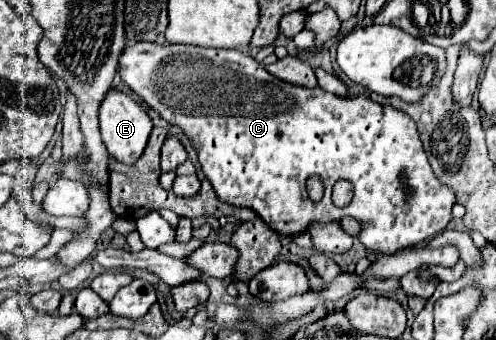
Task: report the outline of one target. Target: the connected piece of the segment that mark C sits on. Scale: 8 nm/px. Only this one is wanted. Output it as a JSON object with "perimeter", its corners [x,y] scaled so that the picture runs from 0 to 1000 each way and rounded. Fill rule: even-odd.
{"perimeter":[[[284,121],[284,126],[272,126],[268,138],[252,138],[244,174],[240,174],[240,215],[248,226],[248,238],[300,309],[308,315],[313,326],[325,332],[325,344],[333,356],[341,356],[345,368],[357,368],[365,374],[377,403],[385,409],[397,456],[401,456],[401,479],[405,479],[405,497],[413,509],[413,521],[425,532],[438,579],[454,597],[466,597],[466,603],[478,603],[478,609],[506,609],[554,685],[563,691],[575,691],[575,697],[587,697],[587,691],[603,691],[603,685],[615,685],[619,668],[631,656],[631,650],[688,650],[688,638],[696,632],[708,632],[716,638],[724,656],[728,656],[728,679],[724,679],[724,709],[748,732],[748,738],[764,738],[772,750],[792,750],[800,738],[813,738],[821,726],[837,726],[845,715],[857,715],[865,709],[869,697],[885,691],[901,662],[905,650],[913,644],[909,638],[909,615],[913,603],[921,597],[917,585],[917,568],[901,550],[901,544],[889,544],[889,532],[881,532],[881,521],[873,515],[869,503],[869,485],[857,462],[857,444],[849,432],[849,415],[845,415],[845,391],[841,391],[841,368],[833,368],[833,350],[788,315],[788,309],[768,309],[768,303],[756,303],[748,297],[740,279],[704,279],[704,285],[679,285],[671,274],[659,274],[651,262],[615,262],[607,250],[587,250],[579,238],[567,238],[558,226],[550,226],[542,209],[534,209],[530,191],[522,191],[506,162],[490,162],[486,150],[470,150],[470,144],[413,144],[413,138],[389,138],[389,132],[313,132],[313,126],[300,126],[300,121]],[[623,515],[643,515],[655,538],[655,579],[647,597],[631,597],[619,574],[619,521]],[[808,515],[821,515],[821,550],[829,556],[829,568],[821,574],[821,556],[817,544],[808,538]],[[683,526],[700,526],[712,538],[712,585],[700,609],[692,615],[679,615],[667,591],[667,562],[671,562],[671,544],[675,532]]]}

